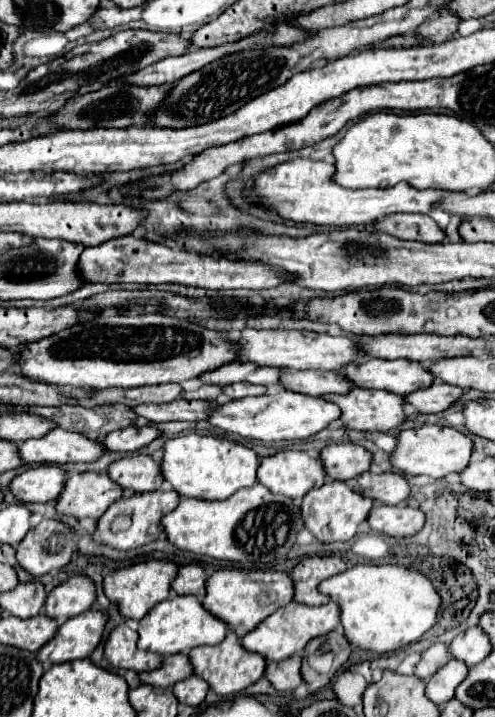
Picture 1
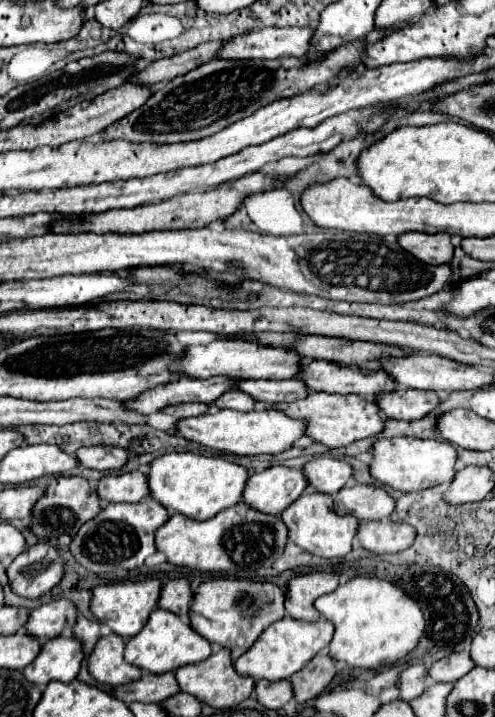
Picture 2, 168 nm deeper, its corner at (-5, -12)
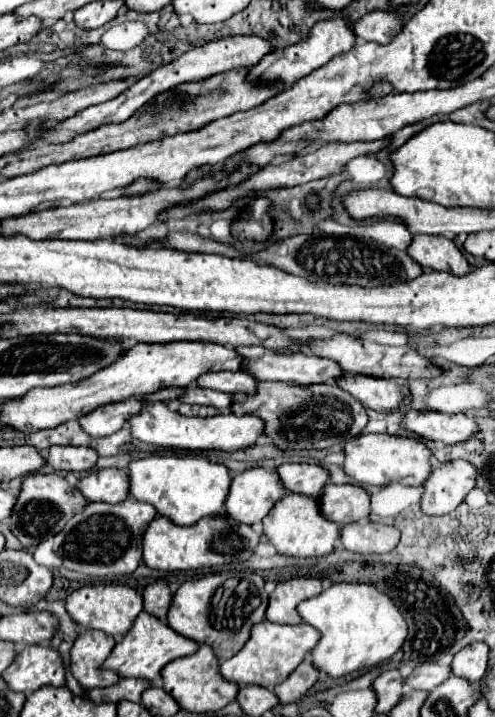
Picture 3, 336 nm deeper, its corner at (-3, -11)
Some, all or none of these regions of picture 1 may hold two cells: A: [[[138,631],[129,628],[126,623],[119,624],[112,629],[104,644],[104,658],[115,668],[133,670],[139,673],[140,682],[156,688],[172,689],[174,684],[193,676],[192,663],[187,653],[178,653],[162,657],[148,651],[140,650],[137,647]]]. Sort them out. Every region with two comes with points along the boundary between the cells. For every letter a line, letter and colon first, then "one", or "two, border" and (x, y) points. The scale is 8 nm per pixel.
A: two, border (163, 657), (157, 667), (139, 673)

